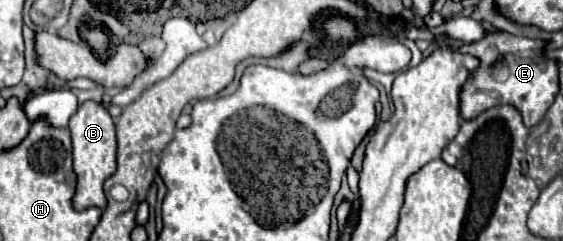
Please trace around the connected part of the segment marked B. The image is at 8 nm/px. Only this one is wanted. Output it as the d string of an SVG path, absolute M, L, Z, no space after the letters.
M87 100L79 104L77 112L71 116L69 130L73 138L73 168L77 174L77 194L73 198L73 206L75 210L83 210L89 206L105 208L107 198L103 194L103 182L115 172L115 152L117 152L115 122L101 102Z

